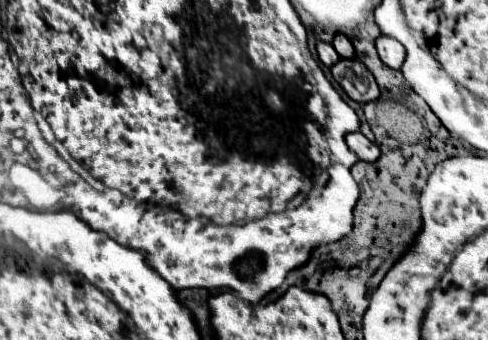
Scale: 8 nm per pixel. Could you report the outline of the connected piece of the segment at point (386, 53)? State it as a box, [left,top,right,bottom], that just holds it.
[376,36,406,68]

